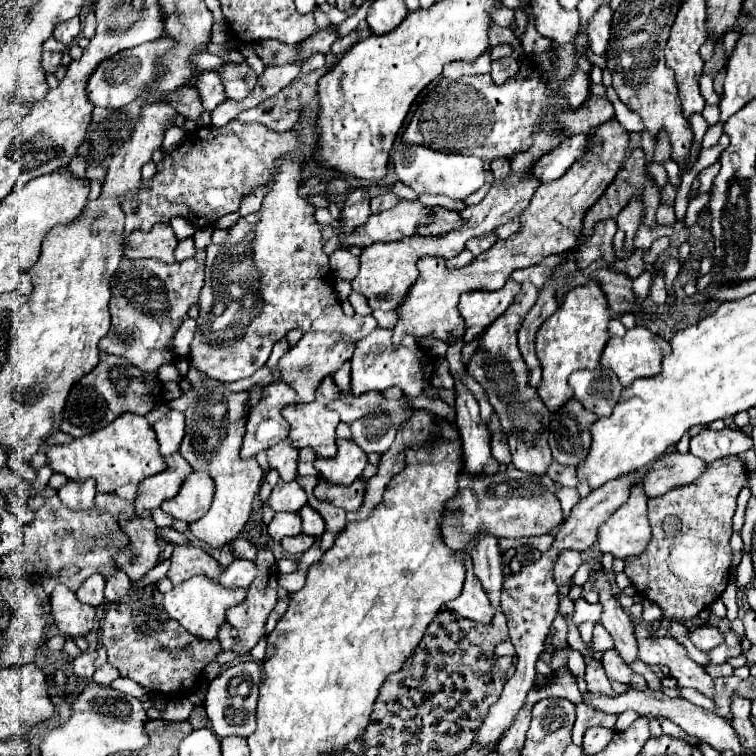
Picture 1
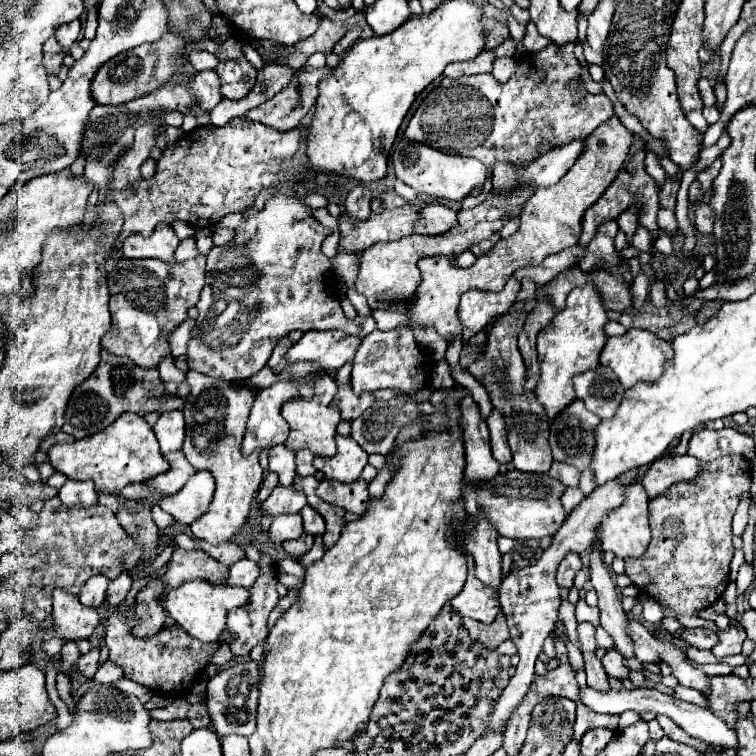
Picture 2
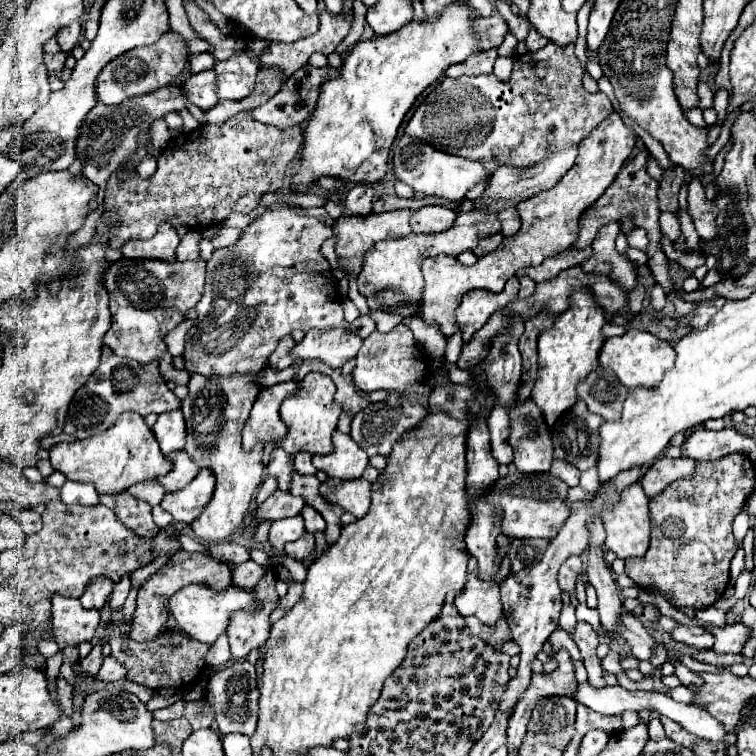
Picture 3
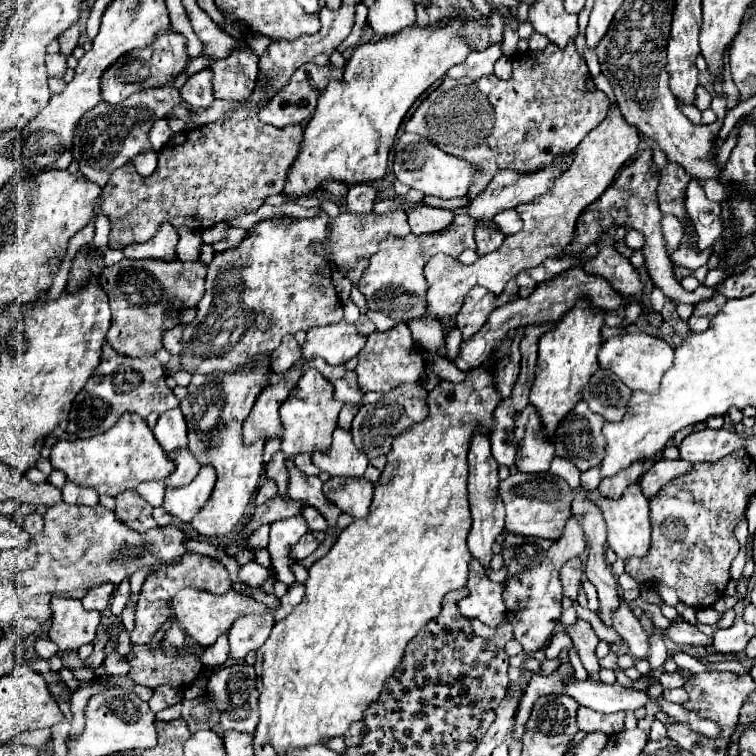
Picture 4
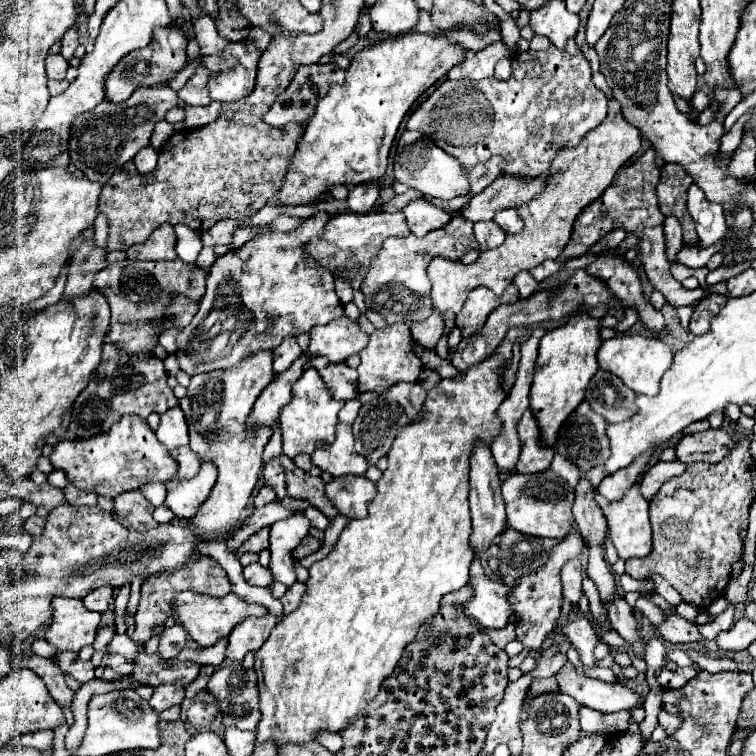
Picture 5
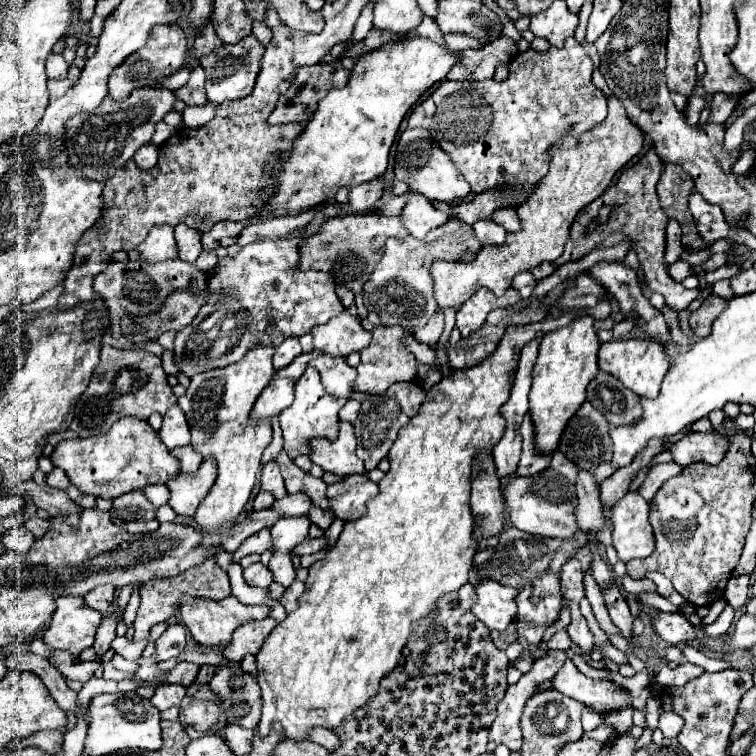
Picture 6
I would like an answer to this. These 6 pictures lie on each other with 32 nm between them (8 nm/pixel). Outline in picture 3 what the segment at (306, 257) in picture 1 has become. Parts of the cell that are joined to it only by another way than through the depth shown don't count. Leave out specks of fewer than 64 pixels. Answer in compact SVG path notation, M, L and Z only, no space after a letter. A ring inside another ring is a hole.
M274 204L270 208L270 212L262 214L248 228L244 228L242 238L232 248L214 250L212 258L208 260L204 296L196 304L198 318L188 330L182 354L184 368L188 372L198 372L204 376L258 372L264 368L266 358L274 352L282 336L288 336L294 330L308 332L312 328L346 324L342 304L332 282L330 264L320 252L322 242L332 236L332 228L320 218L298 216L298 212L286 204ZM360 316L356 322L354 322L354 332L360 336L360 338L368 338L372 332L376 330L376 324L370 316Z

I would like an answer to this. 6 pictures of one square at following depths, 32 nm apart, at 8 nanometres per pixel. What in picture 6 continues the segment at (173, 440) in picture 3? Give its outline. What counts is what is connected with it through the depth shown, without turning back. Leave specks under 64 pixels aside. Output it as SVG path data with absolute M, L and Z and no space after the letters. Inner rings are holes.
M177 404L163 416L163 423L158 435L170 450L174 450L176 446L190 444L189 425L184 412Z

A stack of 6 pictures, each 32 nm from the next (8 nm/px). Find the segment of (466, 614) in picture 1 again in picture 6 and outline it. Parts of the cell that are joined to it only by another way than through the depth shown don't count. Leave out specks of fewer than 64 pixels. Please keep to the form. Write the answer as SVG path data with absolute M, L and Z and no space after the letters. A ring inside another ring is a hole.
M480 578L480 586L476 592L478 592L478 602L472 606L474 616L482 620L490 630L498 632L506 630L510 622L518 616L518 606L516 606L518 590Z

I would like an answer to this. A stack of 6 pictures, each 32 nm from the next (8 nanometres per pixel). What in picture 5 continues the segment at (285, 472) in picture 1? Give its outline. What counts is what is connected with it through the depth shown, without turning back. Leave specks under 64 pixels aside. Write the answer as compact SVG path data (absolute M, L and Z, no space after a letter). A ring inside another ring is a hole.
M272 458L264 470L262 470L262 478L264 478L264 486L270 486L274 488L278 500L282 500L286 496L286 484L284 484L284 472L280 468L280 462L278 458Z

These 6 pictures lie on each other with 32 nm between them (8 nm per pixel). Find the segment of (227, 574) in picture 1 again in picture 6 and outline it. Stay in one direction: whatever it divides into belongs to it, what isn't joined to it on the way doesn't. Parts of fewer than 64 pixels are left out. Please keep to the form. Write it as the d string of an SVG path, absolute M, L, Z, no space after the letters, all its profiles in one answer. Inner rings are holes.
M252 564L248 568L244 568L244 580L250 586L258 586L258 588L268 588L272 584L272 572L264 566L264 564Z

